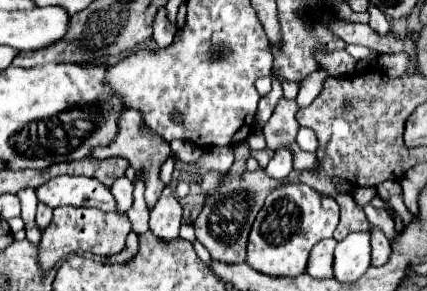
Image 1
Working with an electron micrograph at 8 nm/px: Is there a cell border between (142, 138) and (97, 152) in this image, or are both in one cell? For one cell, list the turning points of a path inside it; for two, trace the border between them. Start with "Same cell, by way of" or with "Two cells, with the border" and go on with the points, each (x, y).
Same cell, by way of (116, 149)

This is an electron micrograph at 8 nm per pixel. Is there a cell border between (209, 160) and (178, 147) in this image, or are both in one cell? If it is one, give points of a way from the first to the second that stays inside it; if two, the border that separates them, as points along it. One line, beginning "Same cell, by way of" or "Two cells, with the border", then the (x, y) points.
Two cells, with the border (175, 158), (178, 158), (180, 161), (183, 161), (187, 164), (194, 164), (198, 162), (200, 155), (203, 153), (203, 150)

